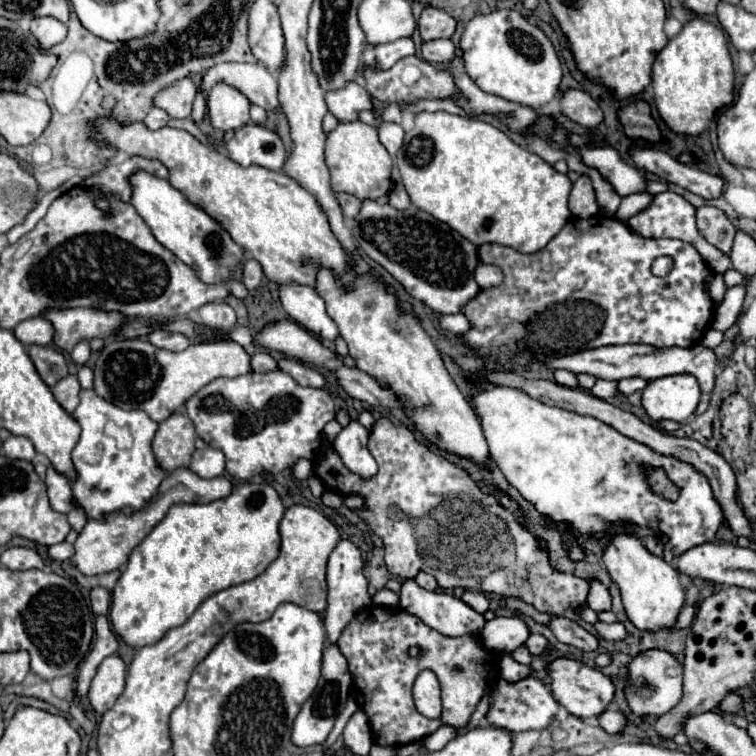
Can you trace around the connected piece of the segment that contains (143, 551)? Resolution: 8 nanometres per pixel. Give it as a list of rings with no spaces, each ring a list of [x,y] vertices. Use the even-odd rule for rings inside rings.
[[[236,485],[230,497],[204,505],[172,505],[168,515],[130,553],[126,571],[114,585],[110,623],[112,631],[134,649],[158,643],[170,629],[180,627],[214,593],[258,577],[278,557],[278,521],[284,505],[270,485]]]

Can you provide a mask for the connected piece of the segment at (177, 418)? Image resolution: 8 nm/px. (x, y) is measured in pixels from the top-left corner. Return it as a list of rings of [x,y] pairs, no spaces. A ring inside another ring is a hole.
[[[174,413],[158,425],[156,437],[152,441],[152,451],[162,469],[172,473],[178,467],[188,467],[194,453],[196,431],[188,415]]]

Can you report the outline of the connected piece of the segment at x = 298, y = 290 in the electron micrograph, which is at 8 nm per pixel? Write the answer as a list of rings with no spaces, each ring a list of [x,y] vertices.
[[[282,285],[280,301],[284,311],[310,333],[328,341],[338,337],[338,327],[326,313],[324,299],[314,289],[306,289],[304,285]]]

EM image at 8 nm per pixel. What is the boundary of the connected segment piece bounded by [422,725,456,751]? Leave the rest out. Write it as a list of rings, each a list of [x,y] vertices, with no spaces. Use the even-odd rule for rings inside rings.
[[[442,725],[438,731],[434,731],[432,735],[428,735],[422,743],[424,743],[424,747],[428,751],[438,751],[438,749],[442,749],[454,737],[456,737],[456,729],[450,727],[450,725]]]

